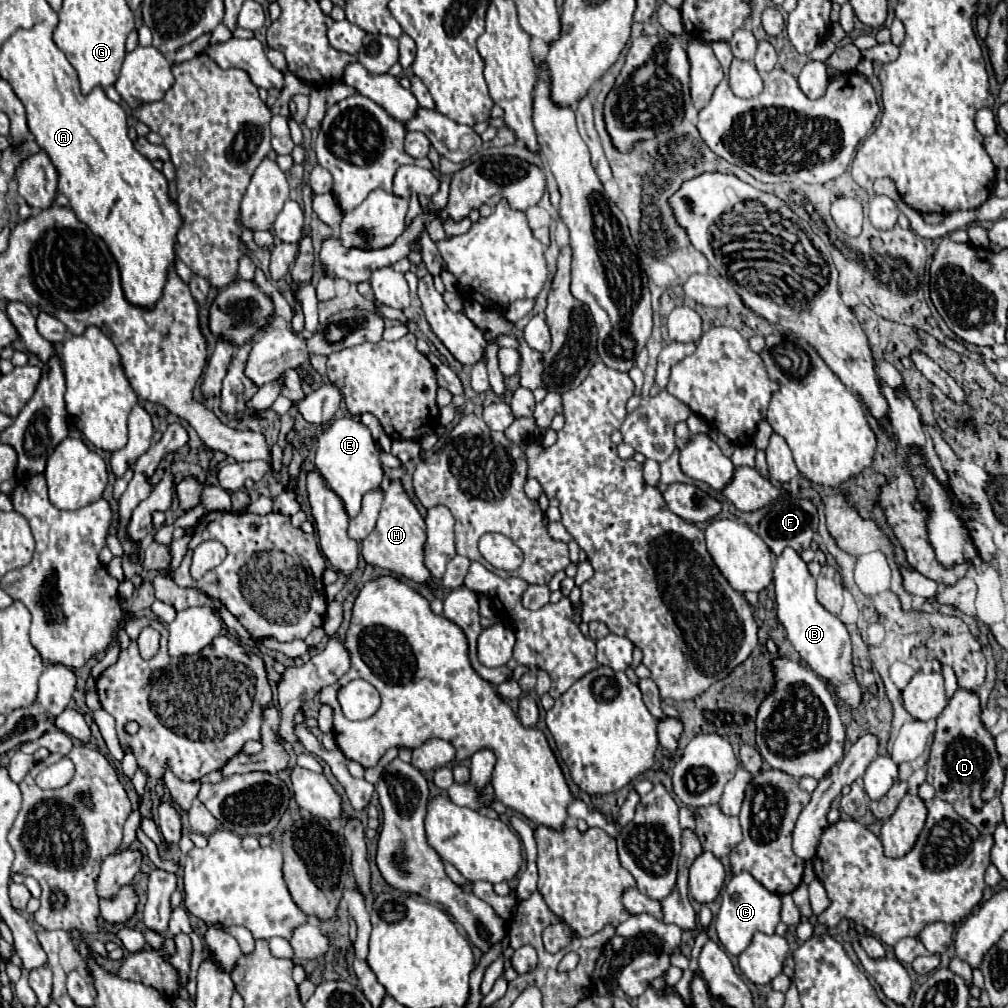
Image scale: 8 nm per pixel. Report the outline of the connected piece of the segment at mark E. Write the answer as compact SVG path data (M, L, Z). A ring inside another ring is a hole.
M350 416L334 418L330 426L326 426L318 436L316 468L324 476L326 484L344 500L350 518L354 518L360 512L364 494L368 490L378 488L384 474L378 458L378 446L370 436L370 430L360 420L354 420Z

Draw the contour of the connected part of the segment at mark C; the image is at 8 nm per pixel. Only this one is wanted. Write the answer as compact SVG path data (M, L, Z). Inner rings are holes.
M748 872L732 876L730 884L722 890L722 906L720 906L720 912L716 918L716 932L718 932L722 946L730 954L738 956L748 948L748 944L756 932L774 934L774 930L780 922L780 908L782 908L780 896L766 890Z

